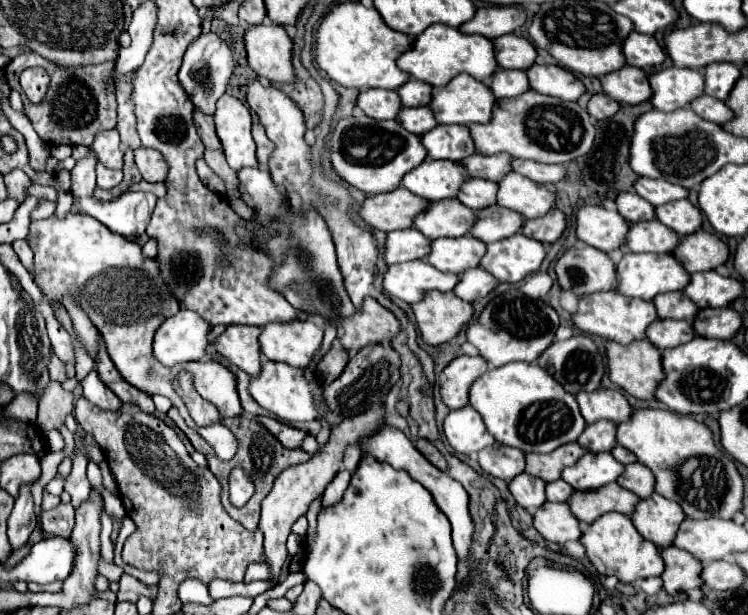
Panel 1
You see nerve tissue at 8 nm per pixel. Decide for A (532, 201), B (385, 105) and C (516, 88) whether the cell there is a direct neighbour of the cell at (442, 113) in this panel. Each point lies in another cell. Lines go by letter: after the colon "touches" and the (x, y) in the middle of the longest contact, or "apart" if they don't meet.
A: apart
B: apart
C: touches (491, 91)

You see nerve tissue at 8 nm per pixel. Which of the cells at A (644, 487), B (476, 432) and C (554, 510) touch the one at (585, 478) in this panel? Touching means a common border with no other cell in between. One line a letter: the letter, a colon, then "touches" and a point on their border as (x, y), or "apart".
A: touches (621, 473)
B: apart
C: apart

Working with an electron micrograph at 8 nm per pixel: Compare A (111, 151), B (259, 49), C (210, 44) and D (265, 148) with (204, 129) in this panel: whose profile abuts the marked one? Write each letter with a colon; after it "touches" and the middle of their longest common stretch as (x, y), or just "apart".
A: apart
B: apart
C: touches (202, 111)
D: apart

